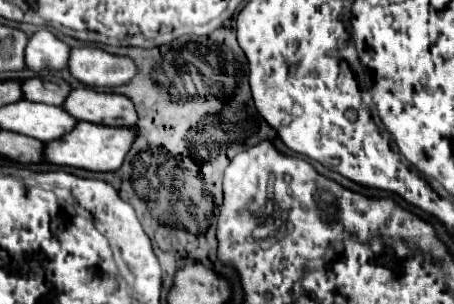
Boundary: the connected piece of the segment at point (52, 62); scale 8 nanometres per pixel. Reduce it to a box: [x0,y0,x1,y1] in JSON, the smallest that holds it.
[25,29,69,73]

